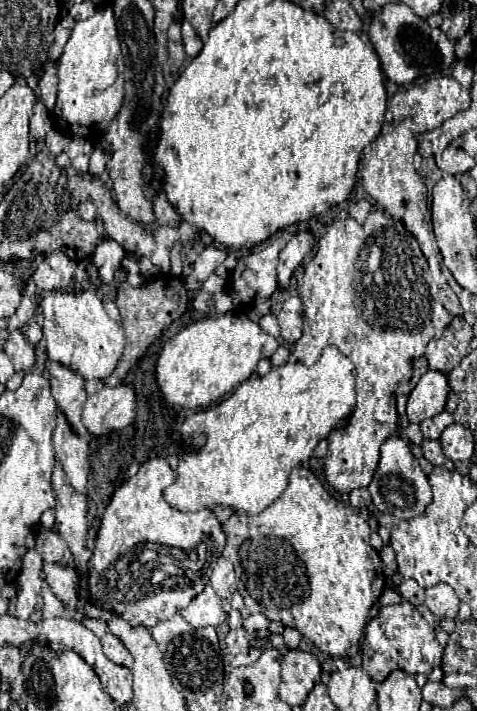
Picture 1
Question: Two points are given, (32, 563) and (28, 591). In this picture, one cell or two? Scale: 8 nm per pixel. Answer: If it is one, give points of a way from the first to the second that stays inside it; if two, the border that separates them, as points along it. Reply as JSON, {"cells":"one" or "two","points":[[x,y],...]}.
{"cells":"one","points":[[31,577]]}

